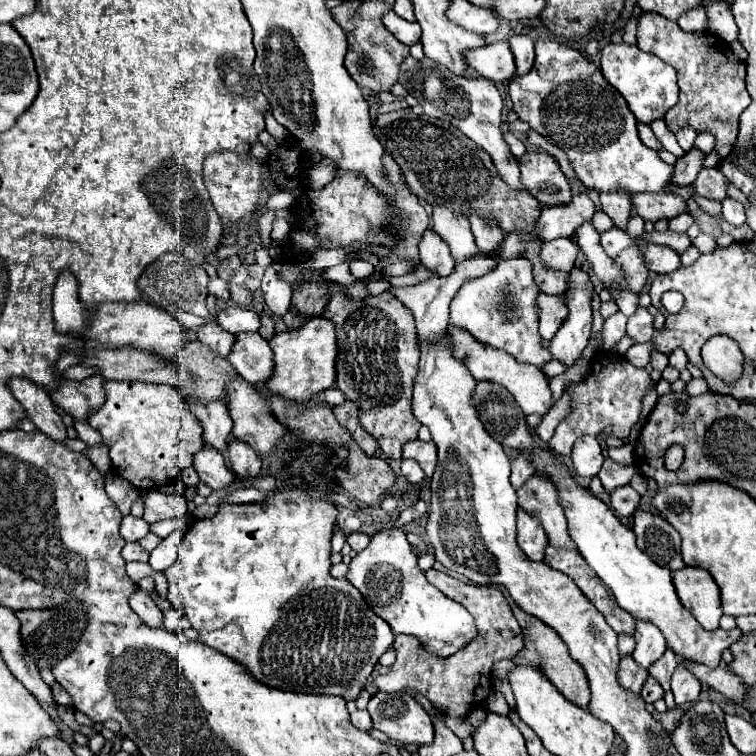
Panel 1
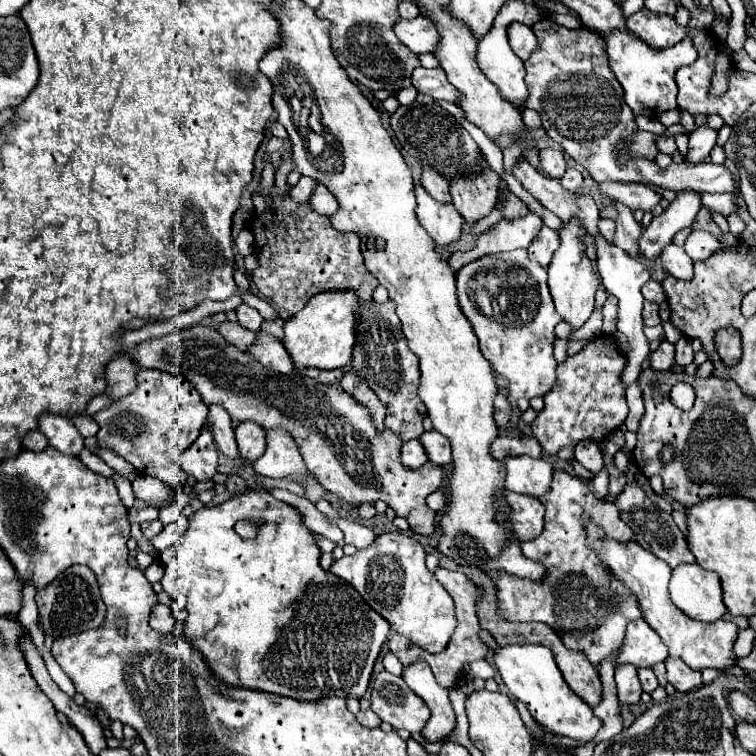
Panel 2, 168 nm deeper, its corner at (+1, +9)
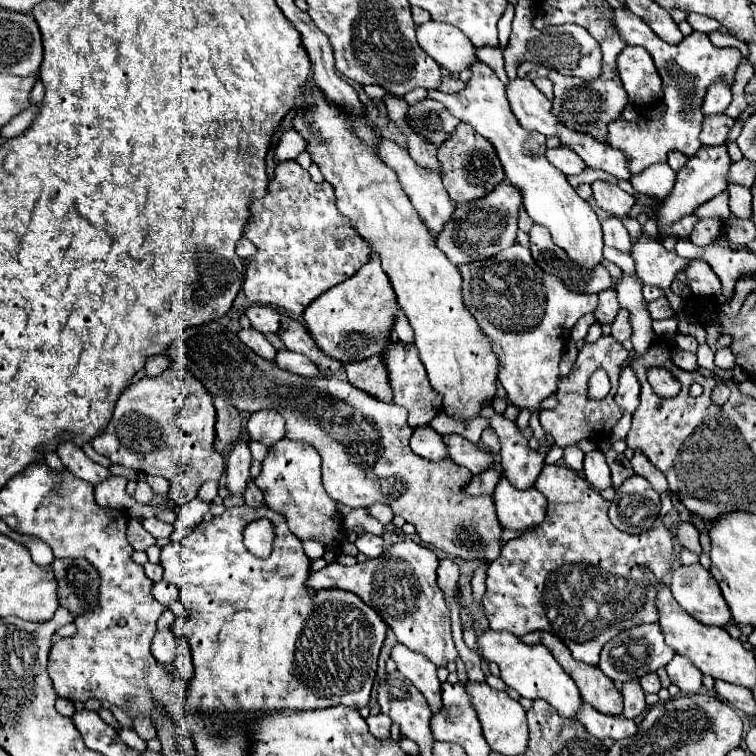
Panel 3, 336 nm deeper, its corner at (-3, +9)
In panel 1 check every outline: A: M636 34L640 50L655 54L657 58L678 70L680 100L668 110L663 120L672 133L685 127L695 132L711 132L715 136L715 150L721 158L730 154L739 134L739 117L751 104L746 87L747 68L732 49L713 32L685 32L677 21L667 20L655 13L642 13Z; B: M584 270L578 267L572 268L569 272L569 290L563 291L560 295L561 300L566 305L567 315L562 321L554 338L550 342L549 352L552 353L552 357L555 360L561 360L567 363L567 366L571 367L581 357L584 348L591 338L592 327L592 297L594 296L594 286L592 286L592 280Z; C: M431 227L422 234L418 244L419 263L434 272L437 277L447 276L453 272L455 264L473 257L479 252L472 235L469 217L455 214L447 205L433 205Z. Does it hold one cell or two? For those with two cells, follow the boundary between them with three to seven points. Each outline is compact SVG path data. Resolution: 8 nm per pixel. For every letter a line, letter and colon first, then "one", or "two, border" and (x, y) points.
A: one
B: one
C: two, border (431, 226), (446, 243), (456, 263)

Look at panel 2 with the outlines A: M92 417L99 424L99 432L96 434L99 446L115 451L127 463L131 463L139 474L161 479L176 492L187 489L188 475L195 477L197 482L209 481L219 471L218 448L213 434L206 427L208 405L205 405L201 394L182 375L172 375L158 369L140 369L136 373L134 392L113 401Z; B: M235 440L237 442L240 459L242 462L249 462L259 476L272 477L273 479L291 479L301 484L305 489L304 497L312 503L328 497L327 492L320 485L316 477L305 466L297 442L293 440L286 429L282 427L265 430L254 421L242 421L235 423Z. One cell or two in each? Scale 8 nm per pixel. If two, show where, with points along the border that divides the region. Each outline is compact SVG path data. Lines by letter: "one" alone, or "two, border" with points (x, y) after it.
A: two, border (205, 425), (200, 430), (199, 435), (177, 458), (180, 467), (188, 474)
B: two, border (266, 430), (265, 448), (252, 464)

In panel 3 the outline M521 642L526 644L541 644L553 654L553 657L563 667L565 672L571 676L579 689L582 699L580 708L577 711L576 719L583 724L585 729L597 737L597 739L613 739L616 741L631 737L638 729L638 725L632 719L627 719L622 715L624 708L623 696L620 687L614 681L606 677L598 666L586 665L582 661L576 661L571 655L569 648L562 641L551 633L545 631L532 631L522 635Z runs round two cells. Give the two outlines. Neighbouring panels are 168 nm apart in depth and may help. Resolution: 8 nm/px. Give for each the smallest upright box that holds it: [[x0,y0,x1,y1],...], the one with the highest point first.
[[521,631,624,716],[576,701,638,742]]

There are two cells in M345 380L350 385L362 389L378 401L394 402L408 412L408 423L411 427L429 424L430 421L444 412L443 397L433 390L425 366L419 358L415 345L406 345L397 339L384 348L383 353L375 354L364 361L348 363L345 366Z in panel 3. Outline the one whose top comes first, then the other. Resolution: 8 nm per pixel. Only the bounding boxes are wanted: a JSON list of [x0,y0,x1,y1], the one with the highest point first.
[[383,339,444,428],[345,354,393,402]]

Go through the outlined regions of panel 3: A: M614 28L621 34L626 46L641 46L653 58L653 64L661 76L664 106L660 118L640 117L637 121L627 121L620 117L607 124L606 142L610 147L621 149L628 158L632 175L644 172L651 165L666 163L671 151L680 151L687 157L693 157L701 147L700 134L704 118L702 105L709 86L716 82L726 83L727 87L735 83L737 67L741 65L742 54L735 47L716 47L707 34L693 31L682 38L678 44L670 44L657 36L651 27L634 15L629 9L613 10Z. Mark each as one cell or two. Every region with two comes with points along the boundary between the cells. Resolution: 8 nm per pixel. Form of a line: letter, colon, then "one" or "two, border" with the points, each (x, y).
A: one

